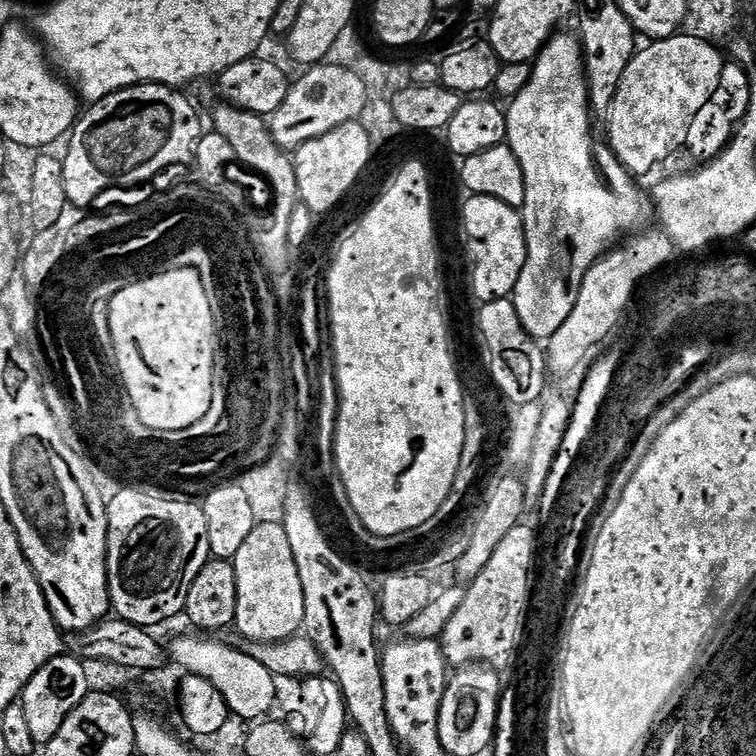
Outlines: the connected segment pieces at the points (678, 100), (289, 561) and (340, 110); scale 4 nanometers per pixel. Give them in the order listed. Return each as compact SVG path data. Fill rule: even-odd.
M696 34L684 35L651 41L647 45L649 48L641 47L637 51L632 57L632 64L626 66L626 74L622 74L622 86L618 86L614 106L606 117L607 143L619 160L632 166L635 177L648 175L678 148L685 147L687 138L693 136L696 120L692 118L698 118L700 114L696 112L696 116L688 116L688 106L700 106L704 100L708 100L708 96L712 96L712 88L716 88L716 76L720 76L720 116L708 116L708 153L713 158L728 147L754 99L754 92L748 85L748 76L744 73L747 71L741 65L730 62L726 64L715 43Z
M257 523L242 550L238 550L234 565L237 580L235 631L240 631L245 641L262 644L297 635L304 627L303 590L282 524Z
M327 62L309 67L305 71L308 73L289 87L282 106L278 106L278 110L270 117L276 145L285 150L295 150L322 134L330 134L330 130L338 126L359 121L368 104L370 88L360 72L352 71L356 70Z

